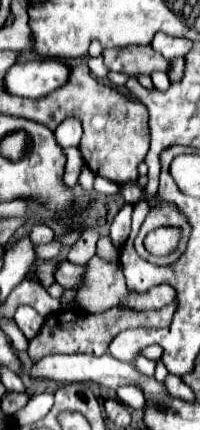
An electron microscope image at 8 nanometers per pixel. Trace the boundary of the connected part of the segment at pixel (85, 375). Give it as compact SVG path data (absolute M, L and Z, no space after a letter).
M110 353L102 355L102 357L96 357L96 355L52 355L52 357L44 357L40 359L32 369L30 369L30 375L34 379L52 379L52 381L58 381L58 383L76 383L76 381L94 381L102 387L110 387L110 389L116 389L118 385L122 383L138 383L146 397L164 397L168 395L166 393L166 387L162 383L158 383L156 379L146 379L142 377L134 367L132 363L124 363L124 361L118 361L114 359Z

